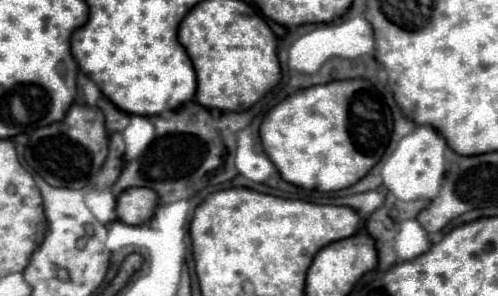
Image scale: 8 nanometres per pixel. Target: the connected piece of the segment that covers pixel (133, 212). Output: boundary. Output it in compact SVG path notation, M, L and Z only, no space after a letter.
M146 187L126 189L116 201L116 213L122 223L140 225L154 215L158 195Z

